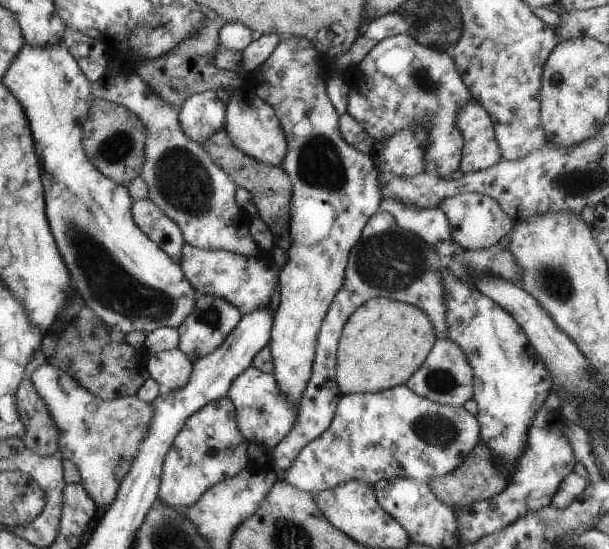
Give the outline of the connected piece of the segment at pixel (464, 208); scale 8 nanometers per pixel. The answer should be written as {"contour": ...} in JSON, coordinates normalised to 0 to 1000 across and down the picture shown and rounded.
{"contour":[[[760,350],[729,362],[719,375],[732,388],[741,408],[742,434],[755,446],[757,454],[782,455],[816,444],[819,435],[846,410],[831,384],[808,359],[783,352]]]}

